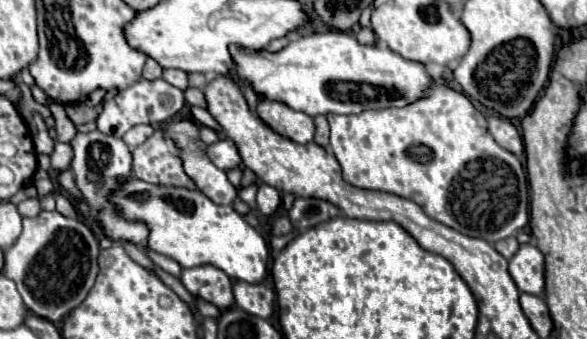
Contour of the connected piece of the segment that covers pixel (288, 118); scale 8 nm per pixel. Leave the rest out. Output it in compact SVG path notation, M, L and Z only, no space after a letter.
M262 99L256 107L256 115L278 135L296 141L310 143L314 137L314 121L310 115L294 111L284 103Z

